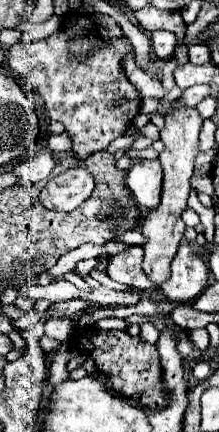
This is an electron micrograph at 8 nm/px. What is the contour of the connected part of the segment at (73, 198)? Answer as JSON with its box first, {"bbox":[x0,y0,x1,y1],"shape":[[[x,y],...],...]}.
{"bbox":[39,166,95,212],"shape":[[[75,166],[51,178],[47,182],[47,188],[41,190],[39,198],[43,206],[49,210],[73,212],[91,196],[93,188],[95,188],[95,180],[91,172],[83,170],[81,166]]]}

